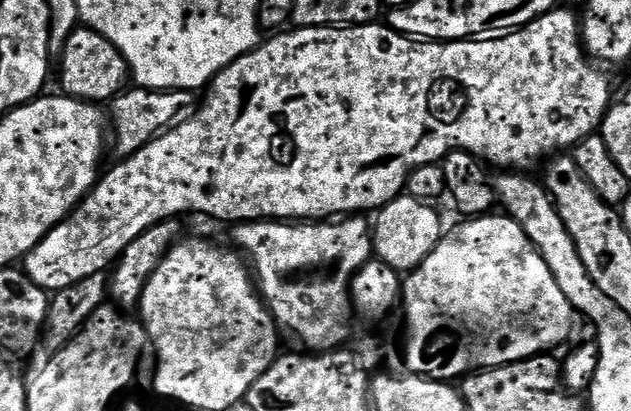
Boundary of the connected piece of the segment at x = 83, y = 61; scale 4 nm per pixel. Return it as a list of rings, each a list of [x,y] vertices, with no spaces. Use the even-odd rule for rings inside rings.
[[[85,25],[77,26],[68,37],[58,64],[56,79],[58,75],[59,81],[62,82],[61,94],[68,95],[71,99],[83,99],[85,103],[109,104],[122,94],[128,83],[128,68],[116,45],[108,41],[108,37]]]

